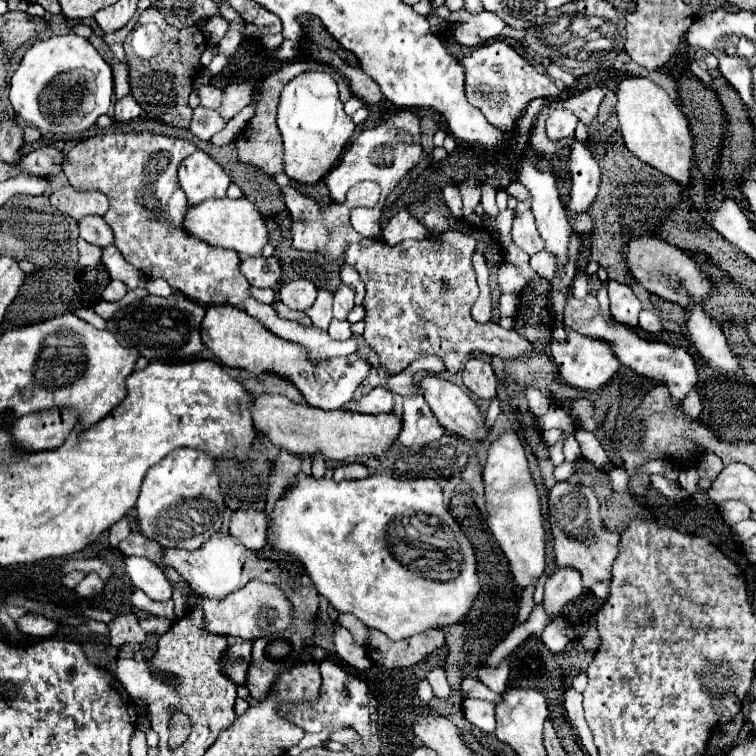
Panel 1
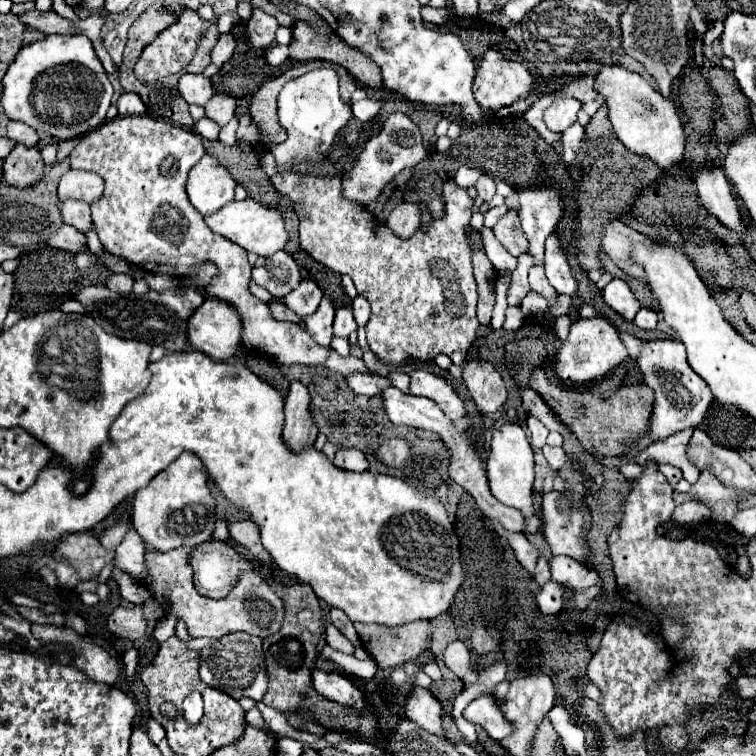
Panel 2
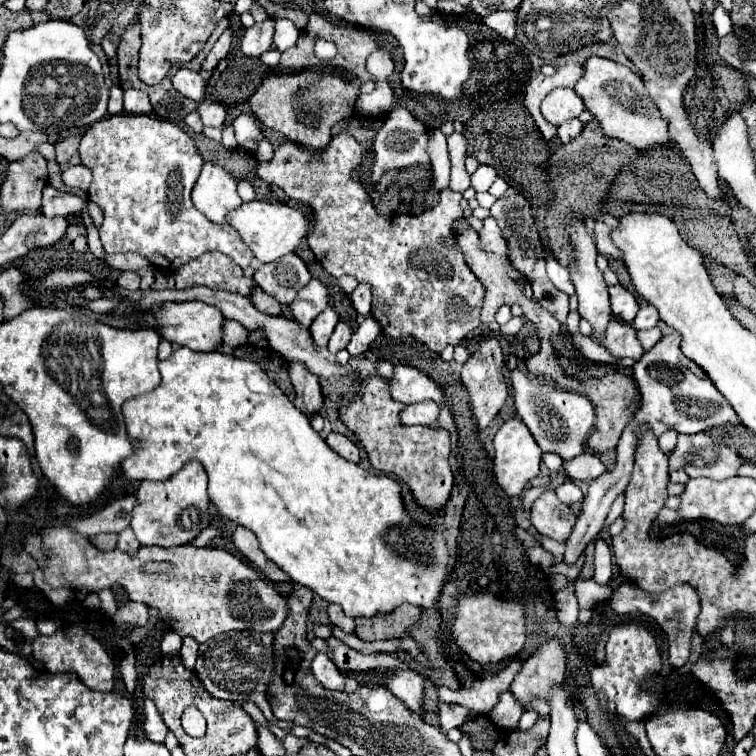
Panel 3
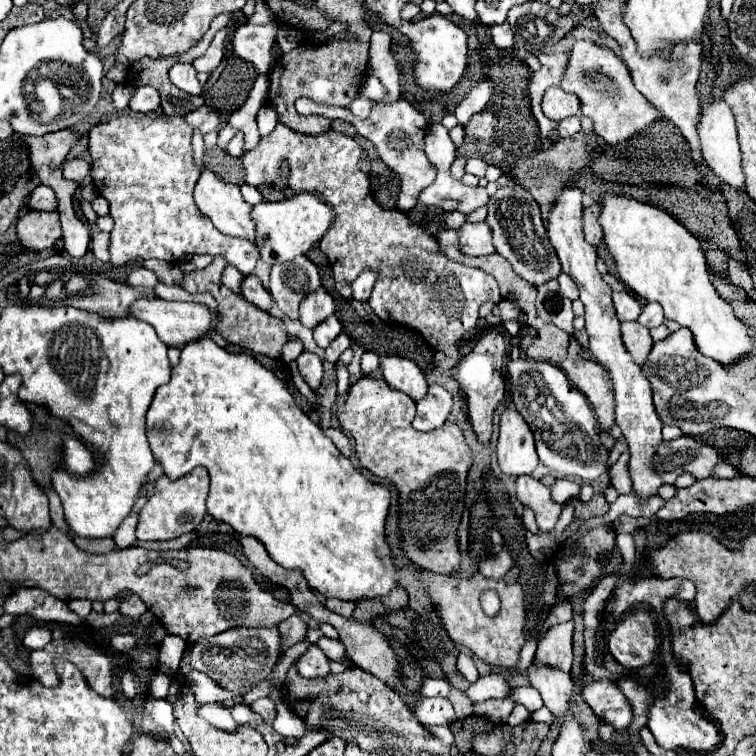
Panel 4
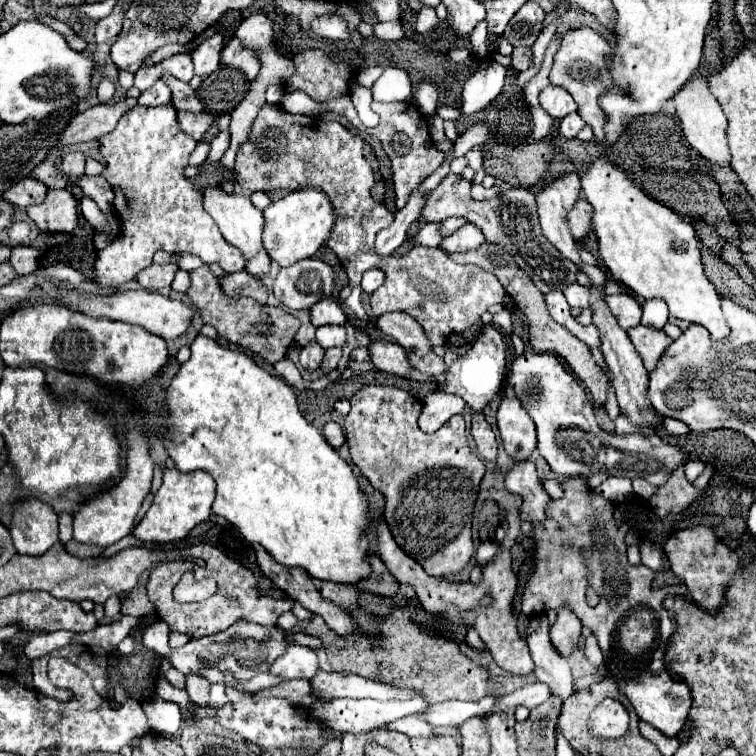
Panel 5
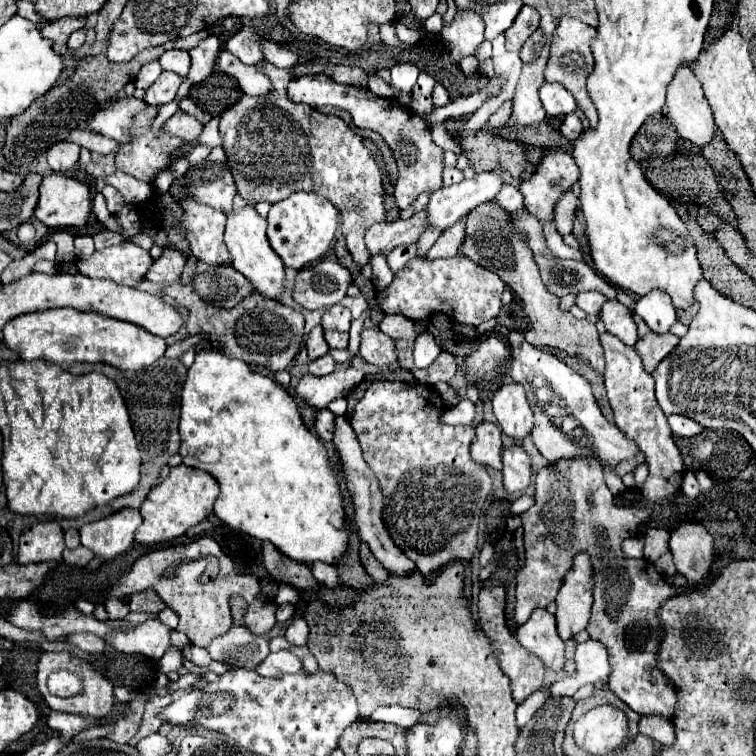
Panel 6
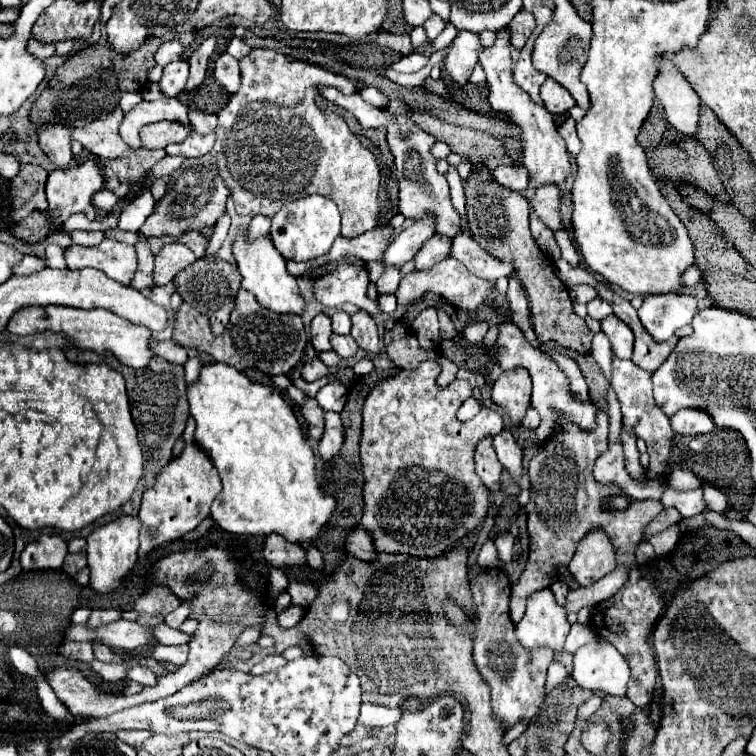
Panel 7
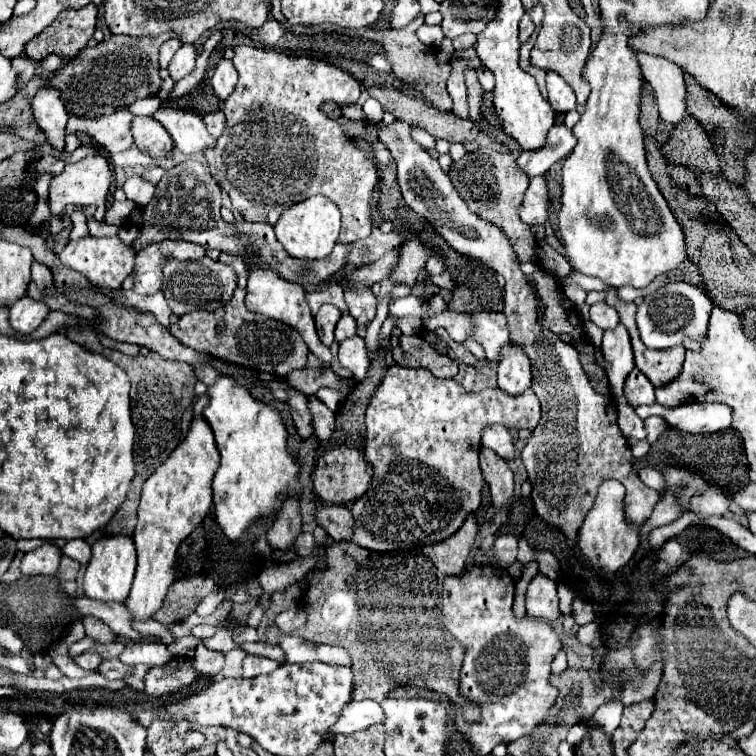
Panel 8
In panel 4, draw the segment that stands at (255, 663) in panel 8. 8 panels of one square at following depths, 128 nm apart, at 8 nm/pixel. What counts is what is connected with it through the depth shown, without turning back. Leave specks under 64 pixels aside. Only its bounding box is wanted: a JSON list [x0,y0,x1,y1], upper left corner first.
[296,644,330,678]

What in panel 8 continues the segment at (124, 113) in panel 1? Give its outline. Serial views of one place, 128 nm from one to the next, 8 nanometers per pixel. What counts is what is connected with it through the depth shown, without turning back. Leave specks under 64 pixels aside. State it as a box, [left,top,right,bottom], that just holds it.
[168,44,196,82]

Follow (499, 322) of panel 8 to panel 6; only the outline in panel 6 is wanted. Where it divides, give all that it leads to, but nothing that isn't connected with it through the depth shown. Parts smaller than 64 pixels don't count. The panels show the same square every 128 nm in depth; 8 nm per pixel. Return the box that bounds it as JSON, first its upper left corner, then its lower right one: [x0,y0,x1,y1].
[508,332,640,468]

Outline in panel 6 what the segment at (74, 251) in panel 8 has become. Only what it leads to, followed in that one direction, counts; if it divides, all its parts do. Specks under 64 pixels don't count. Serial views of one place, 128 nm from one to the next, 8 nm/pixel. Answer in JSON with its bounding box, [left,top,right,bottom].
[78,242,154,286]

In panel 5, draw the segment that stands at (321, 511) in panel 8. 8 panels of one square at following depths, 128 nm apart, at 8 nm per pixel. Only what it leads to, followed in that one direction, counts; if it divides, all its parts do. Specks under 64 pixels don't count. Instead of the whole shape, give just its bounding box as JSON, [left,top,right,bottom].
[356,556,398,596]

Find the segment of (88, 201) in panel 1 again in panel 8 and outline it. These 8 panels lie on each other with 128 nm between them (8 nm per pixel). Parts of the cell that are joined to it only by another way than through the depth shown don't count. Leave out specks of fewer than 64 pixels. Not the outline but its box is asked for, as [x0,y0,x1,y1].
[32,54,68,152]

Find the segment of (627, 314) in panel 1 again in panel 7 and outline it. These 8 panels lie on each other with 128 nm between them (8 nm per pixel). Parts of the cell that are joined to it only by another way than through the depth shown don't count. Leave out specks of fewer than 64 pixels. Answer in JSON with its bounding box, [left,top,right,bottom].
[602,316,634,358]

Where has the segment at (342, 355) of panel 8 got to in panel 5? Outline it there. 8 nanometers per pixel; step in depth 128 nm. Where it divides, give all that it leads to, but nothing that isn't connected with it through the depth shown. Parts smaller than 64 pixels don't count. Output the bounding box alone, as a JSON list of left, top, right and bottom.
[316,326,346,348]

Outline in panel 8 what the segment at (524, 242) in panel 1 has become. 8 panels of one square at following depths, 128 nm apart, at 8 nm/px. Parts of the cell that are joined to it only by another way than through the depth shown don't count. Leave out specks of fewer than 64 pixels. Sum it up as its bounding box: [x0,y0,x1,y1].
[392,240,432,286]

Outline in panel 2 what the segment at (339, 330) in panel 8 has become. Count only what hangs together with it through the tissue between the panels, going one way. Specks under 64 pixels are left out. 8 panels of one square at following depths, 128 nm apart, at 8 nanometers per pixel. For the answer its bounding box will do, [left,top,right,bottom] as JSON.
[284,280,322,318]

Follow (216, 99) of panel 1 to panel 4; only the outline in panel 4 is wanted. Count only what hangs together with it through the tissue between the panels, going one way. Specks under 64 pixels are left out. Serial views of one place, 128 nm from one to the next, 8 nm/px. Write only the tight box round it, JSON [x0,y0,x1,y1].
[170,62,202,94]

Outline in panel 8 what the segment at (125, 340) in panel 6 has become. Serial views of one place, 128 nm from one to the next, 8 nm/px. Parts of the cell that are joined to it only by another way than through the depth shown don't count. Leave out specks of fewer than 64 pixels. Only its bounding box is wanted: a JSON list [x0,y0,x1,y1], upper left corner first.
[10,296,50,334]

